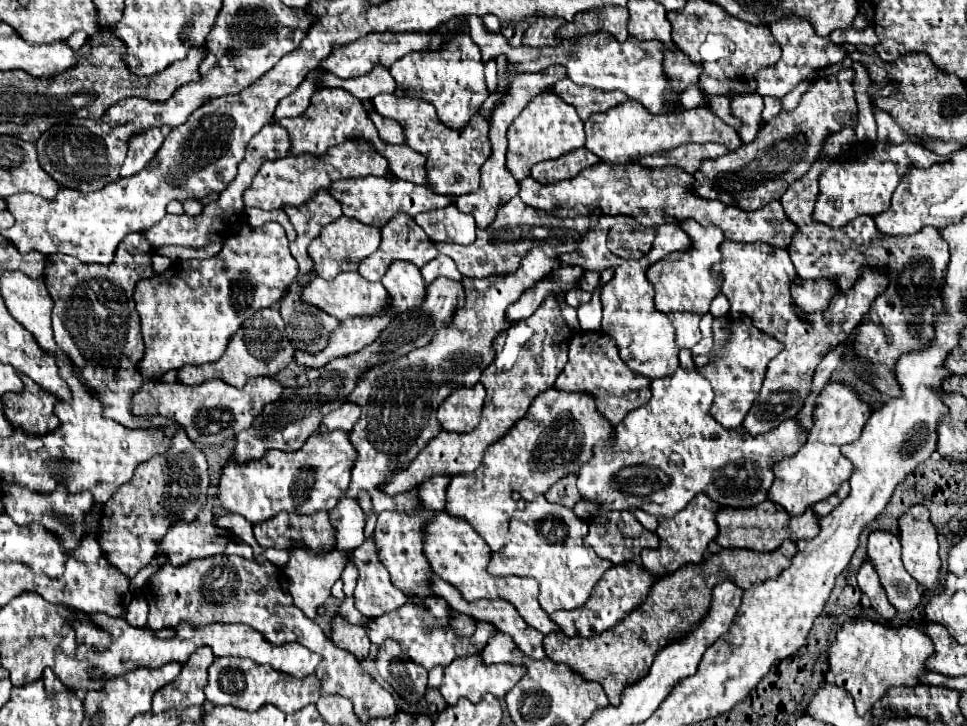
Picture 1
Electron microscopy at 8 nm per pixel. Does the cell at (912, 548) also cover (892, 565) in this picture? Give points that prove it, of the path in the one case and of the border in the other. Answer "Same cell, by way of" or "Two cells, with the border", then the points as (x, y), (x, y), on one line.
Two cells, with the border (898, 534), (905, 569), (911, 577), (917, 580), (919, 585), (924, 587), (927, 593)

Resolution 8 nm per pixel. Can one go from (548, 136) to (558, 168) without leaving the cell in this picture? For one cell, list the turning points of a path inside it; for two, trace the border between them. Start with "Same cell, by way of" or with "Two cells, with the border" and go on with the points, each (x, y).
Two cells, with the border (530, 176), (530, 170), (533, 165), (561, 158), (561, 155), (585, 146)

